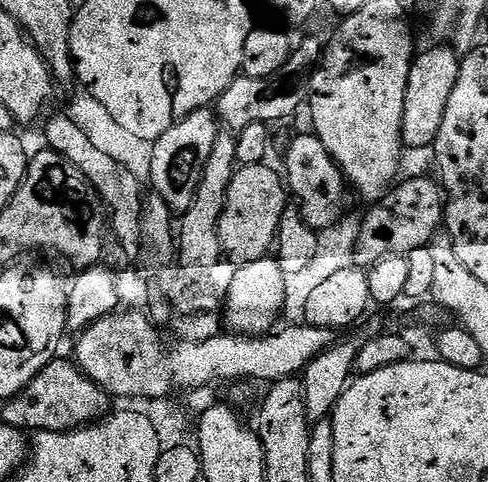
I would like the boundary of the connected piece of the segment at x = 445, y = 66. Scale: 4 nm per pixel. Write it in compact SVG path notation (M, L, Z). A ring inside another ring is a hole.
M437 46L427 52L419 51L410 66L410 81L404 102L402 143L407 149L429 149L440 134L440 122L444 122L444 110L448 110L448 98L456 86L460 74L460 56L449 46Z

